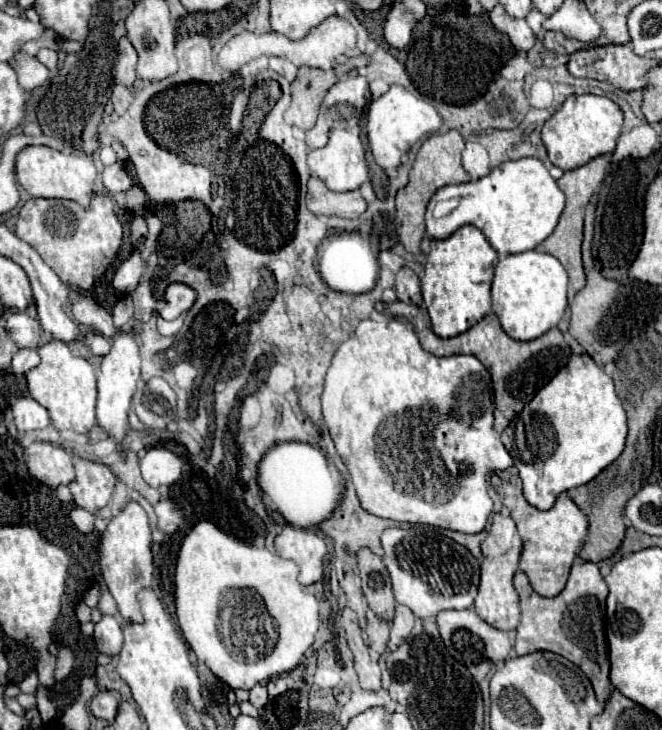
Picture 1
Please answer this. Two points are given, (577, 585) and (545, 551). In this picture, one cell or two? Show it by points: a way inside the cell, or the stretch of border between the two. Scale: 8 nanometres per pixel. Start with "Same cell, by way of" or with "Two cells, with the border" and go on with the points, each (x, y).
Two cells, with the border (520, 570), (527, 574), (531, 587), (539, 595), (551, 598), (556, 597), (563, 591), (567, 584), (572, 564), (576, 562)

